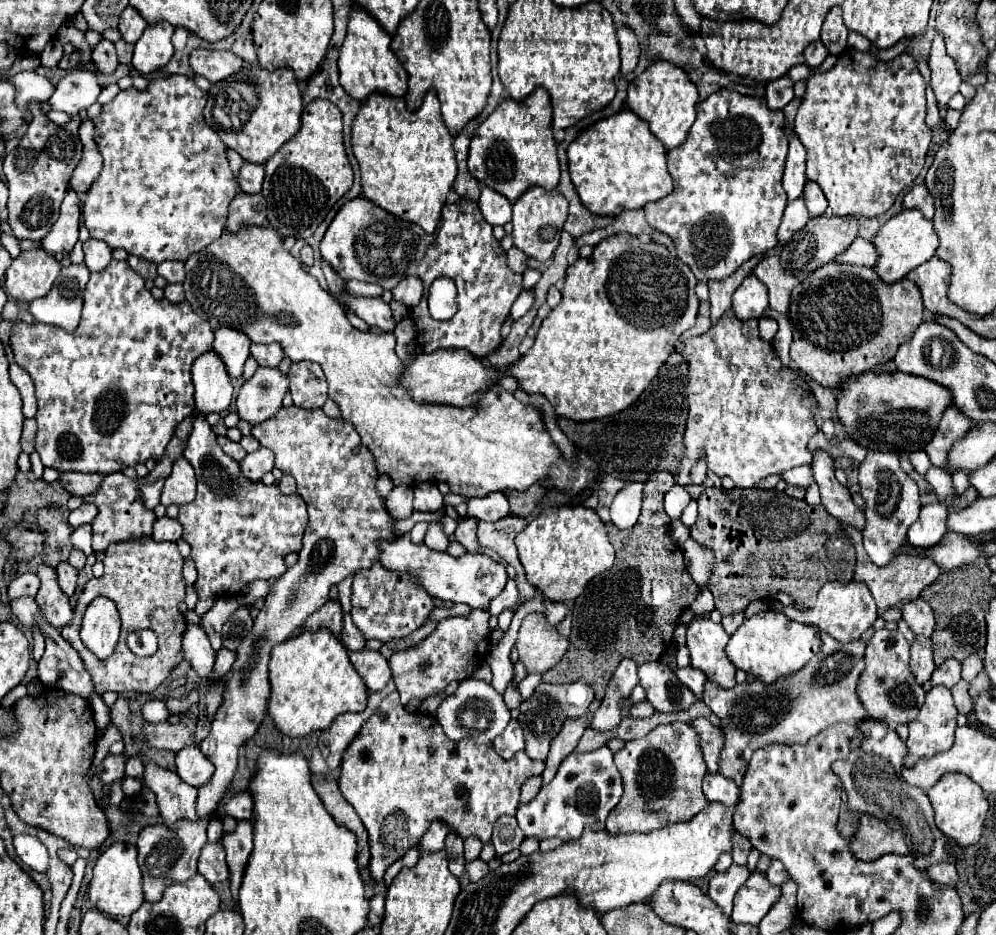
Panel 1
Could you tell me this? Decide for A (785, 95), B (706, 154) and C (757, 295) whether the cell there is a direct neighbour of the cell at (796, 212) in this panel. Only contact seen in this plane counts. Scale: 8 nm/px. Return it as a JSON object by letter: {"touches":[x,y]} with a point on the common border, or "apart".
{"A":"apart","B":{"touches":[780,223]},"C":"apart"}

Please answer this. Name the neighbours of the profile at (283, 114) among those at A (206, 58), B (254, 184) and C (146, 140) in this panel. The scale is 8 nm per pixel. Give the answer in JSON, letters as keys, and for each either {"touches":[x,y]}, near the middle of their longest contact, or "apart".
{"A":{"touches":[229,76]},"B":{"touches":[254,163]},"C":{"touches":[210,126]}}

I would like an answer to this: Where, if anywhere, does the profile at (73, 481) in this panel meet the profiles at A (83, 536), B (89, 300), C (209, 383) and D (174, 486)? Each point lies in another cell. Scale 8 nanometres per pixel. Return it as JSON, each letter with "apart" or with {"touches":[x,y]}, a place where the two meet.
{"A":"apart","B":{"touches":[82,472]},"C":"apart","D":"apart"}

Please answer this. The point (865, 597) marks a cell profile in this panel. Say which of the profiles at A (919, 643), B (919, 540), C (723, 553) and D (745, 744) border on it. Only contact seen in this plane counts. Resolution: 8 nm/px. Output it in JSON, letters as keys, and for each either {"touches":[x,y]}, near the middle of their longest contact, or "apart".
{"A":"apart","B":"apart","C":{"touches":[822,586]},"D":{"touches":[839,640]}}

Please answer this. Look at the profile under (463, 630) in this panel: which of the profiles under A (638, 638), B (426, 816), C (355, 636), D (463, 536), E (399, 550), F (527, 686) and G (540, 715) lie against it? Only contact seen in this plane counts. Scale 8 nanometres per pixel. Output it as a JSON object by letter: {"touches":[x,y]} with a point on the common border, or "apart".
{"A":"apart","B":{"touches":[399,697]},"C":"apart","D":"apart","E":{"touches":[478,608]},"F":"apart","G":"apart"}

